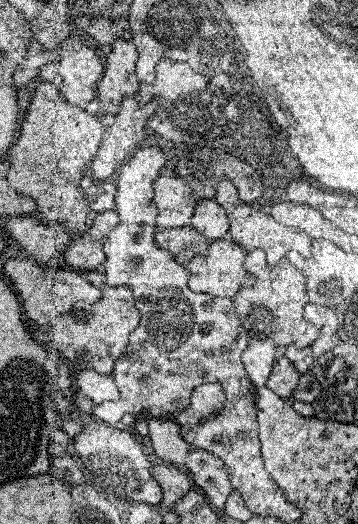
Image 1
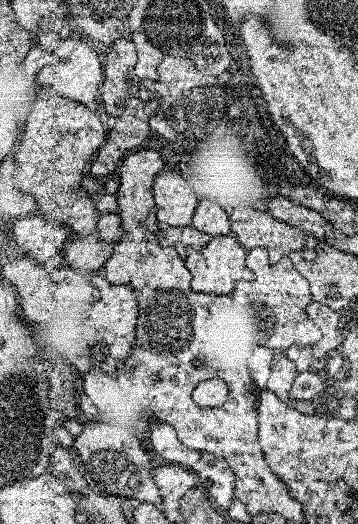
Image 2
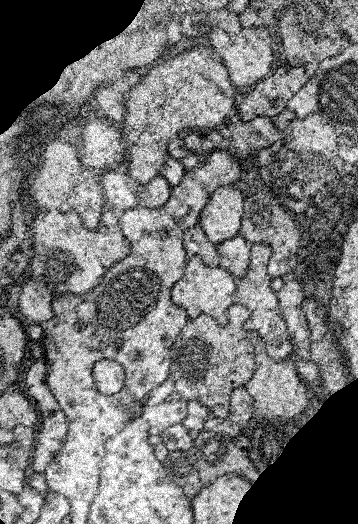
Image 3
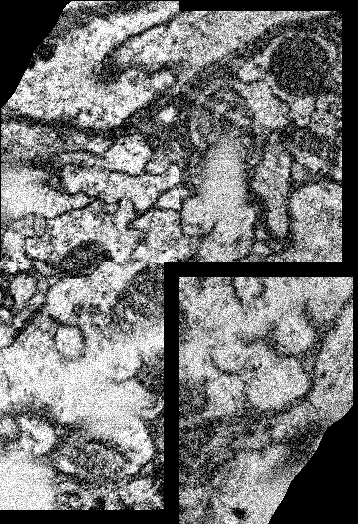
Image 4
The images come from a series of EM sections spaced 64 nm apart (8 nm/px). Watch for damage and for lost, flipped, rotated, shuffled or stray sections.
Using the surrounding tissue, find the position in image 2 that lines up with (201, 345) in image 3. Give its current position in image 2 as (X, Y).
(255, 303)

